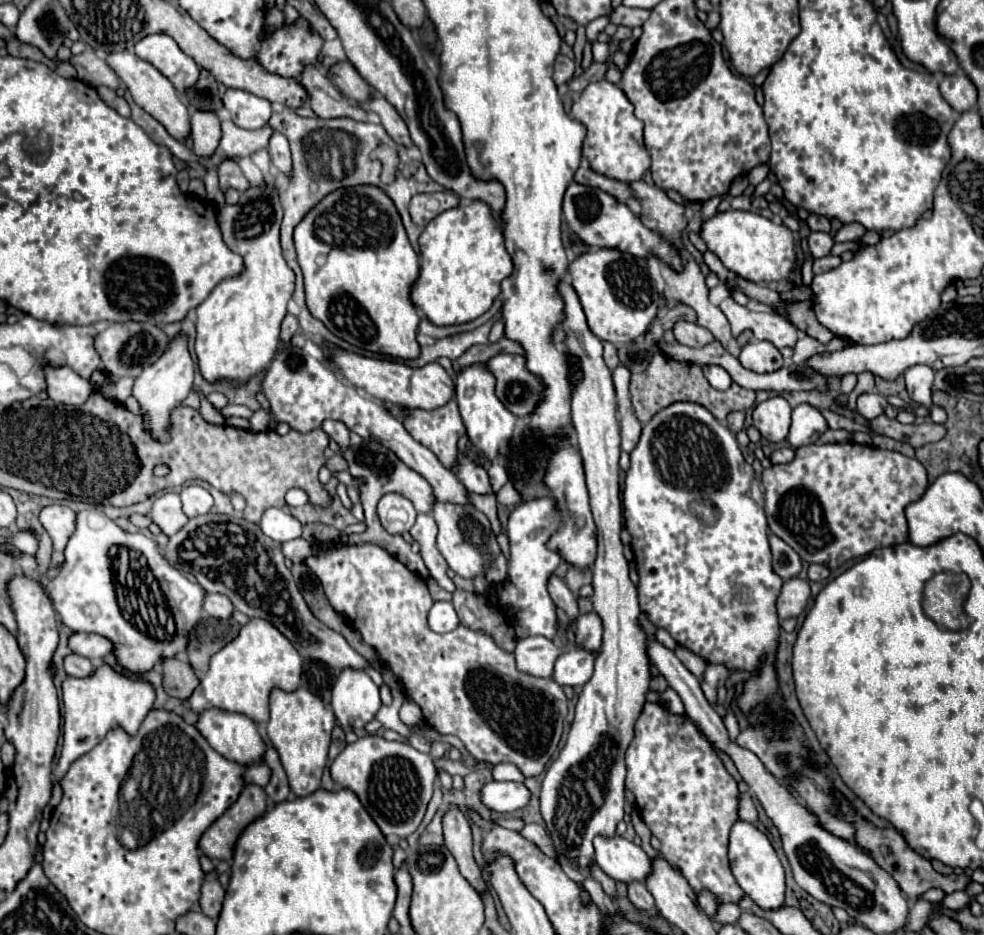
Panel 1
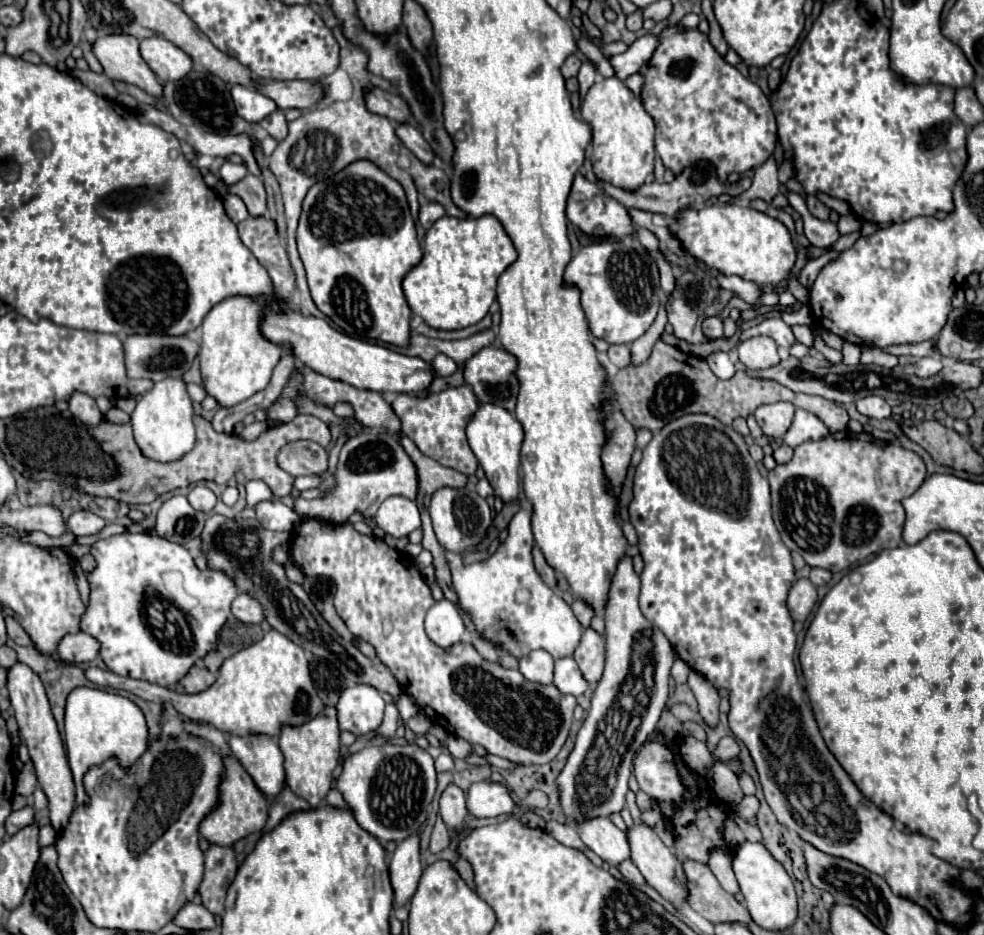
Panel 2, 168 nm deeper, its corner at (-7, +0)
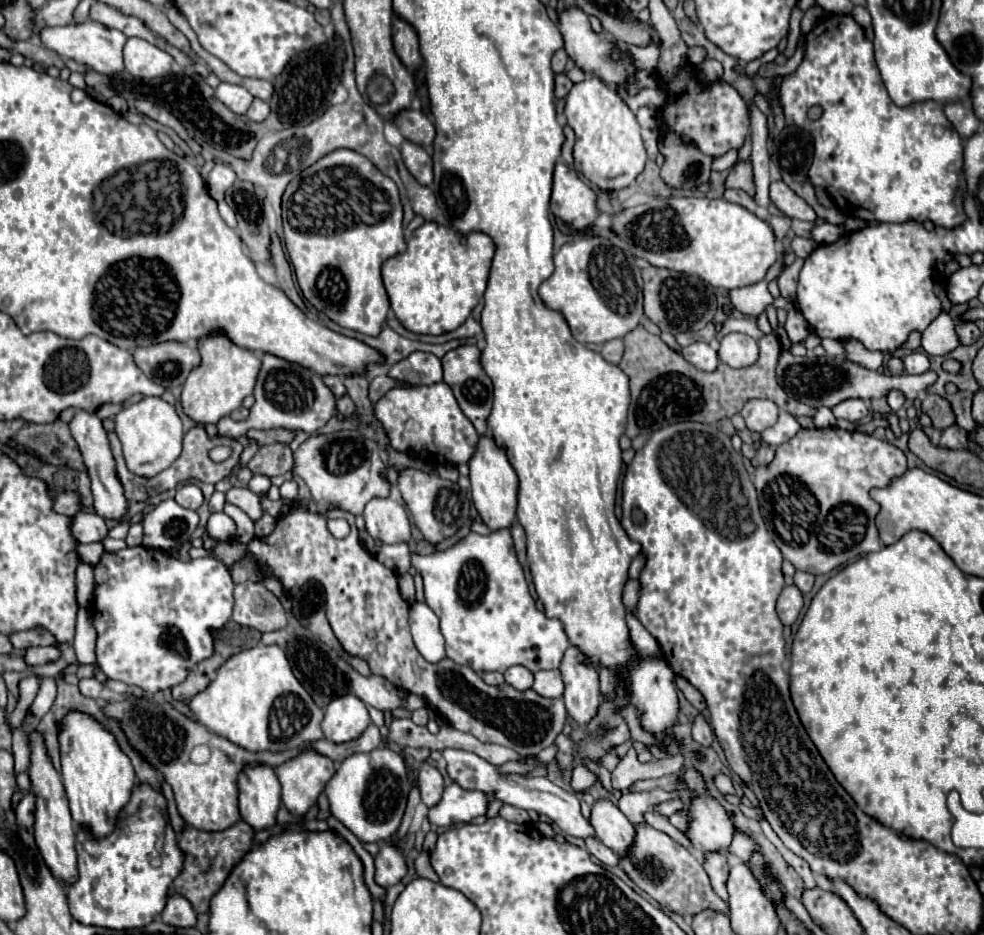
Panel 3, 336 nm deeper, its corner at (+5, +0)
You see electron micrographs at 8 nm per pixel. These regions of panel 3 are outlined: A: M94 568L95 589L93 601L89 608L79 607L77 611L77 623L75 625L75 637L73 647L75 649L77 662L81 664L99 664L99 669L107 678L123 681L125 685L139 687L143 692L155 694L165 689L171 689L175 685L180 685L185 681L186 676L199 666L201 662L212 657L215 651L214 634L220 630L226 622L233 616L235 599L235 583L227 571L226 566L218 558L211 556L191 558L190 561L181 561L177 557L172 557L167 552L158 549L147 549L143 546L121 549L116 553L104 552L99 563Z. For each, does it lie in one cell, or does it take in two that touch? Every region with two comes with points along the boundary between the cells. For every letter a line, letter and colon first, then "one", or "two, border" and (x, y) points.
A: two, border (88, 609), (89, 619), (97, 635), (95, 642), (96, 661)

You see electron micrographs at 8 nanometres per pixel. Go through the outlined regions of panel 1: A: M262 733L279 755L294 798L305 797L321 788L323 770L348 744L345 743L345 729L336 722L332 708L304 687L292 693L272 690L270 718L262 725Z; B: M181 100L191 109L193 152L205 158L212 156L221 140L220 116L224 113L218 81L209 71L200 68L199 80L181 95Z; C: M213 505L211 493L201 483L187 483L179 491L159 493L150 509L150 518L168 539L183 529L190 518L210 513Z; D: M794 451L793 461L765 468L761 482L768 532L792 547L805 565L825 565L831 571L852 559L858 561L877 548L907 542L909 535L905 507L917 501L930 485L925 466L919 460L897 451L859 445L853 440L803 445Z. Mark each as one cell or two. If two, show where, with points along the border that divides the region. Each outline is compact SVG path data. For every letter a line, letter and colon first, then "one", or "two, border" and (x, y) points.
A: two, border (337, 723), (331, 731), (327, 751), (327, 759), (329, 761)
B: two, border (191, 111), (199, 109), (220, 115)
C: two, border (179, 491), (182, 510), (190, 517)
D: one

